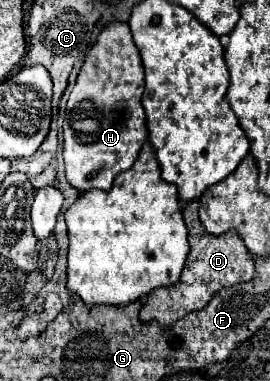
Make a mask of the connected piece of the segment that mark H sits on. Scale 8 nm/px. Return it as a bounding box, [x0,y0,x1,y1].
[64,21,148,193]

